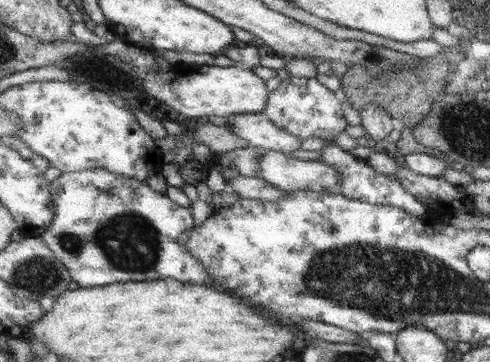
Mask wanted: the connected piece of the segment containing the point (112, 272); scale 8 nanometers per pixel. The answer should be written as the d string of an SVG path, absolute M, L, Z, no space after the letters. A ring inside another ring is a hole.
M97 167L62 173L50 186L55 205L53 224L41 238L69 269L80 288L118 283L177 279L192 285L210 284L210 276L176 239L194 227L189 208L177 205L147 182Z

